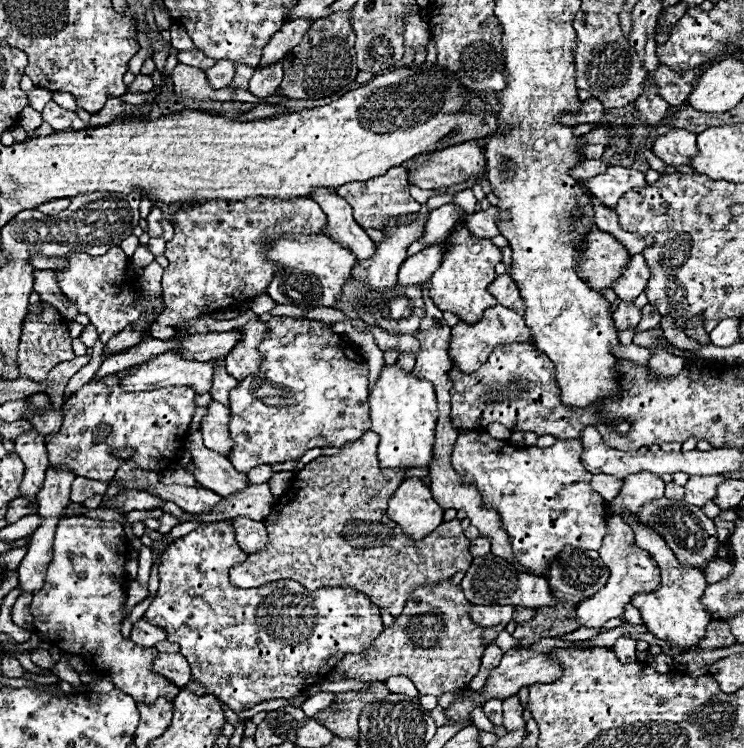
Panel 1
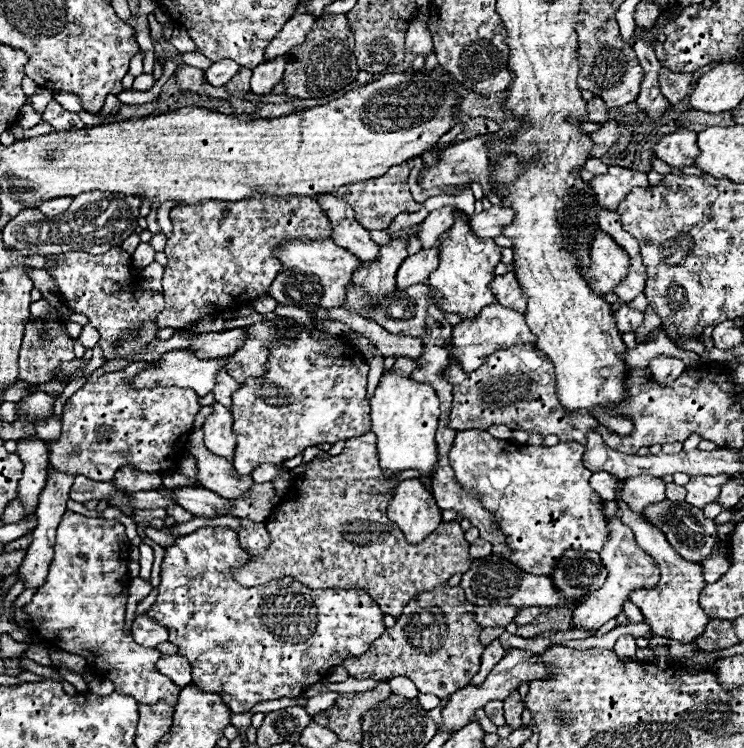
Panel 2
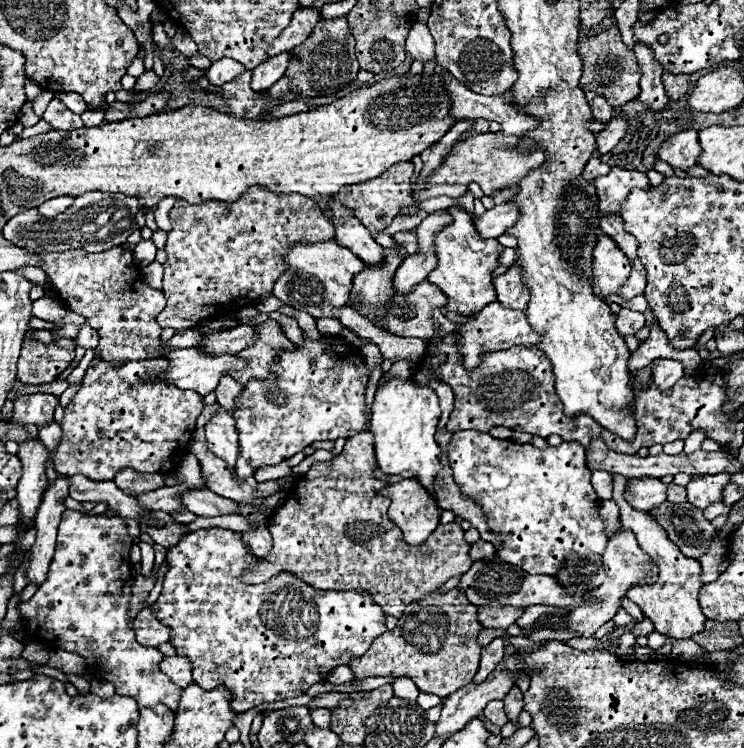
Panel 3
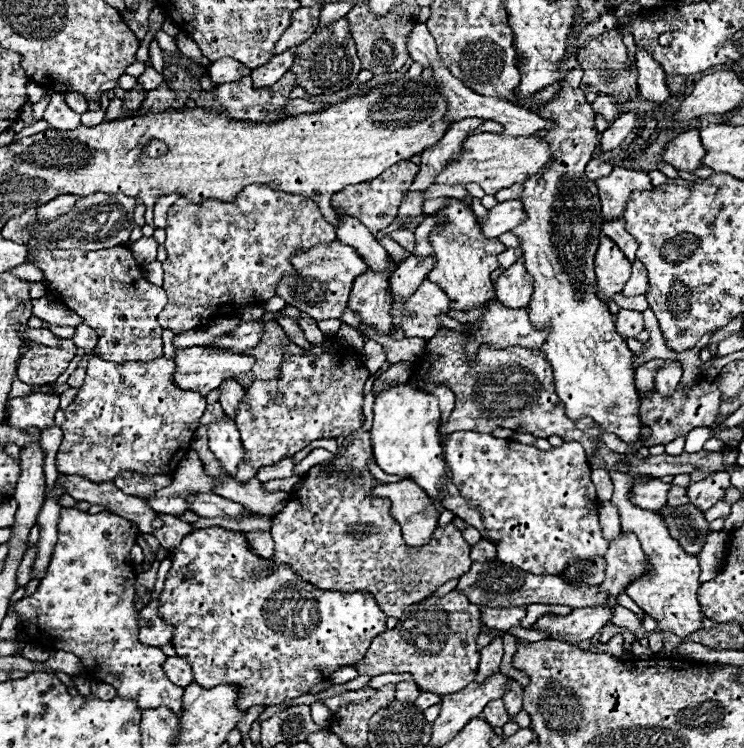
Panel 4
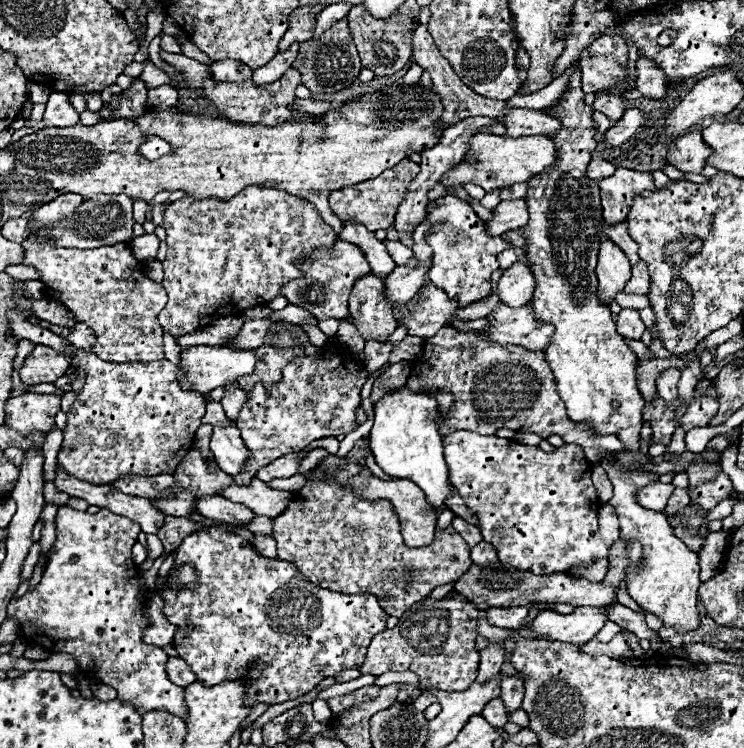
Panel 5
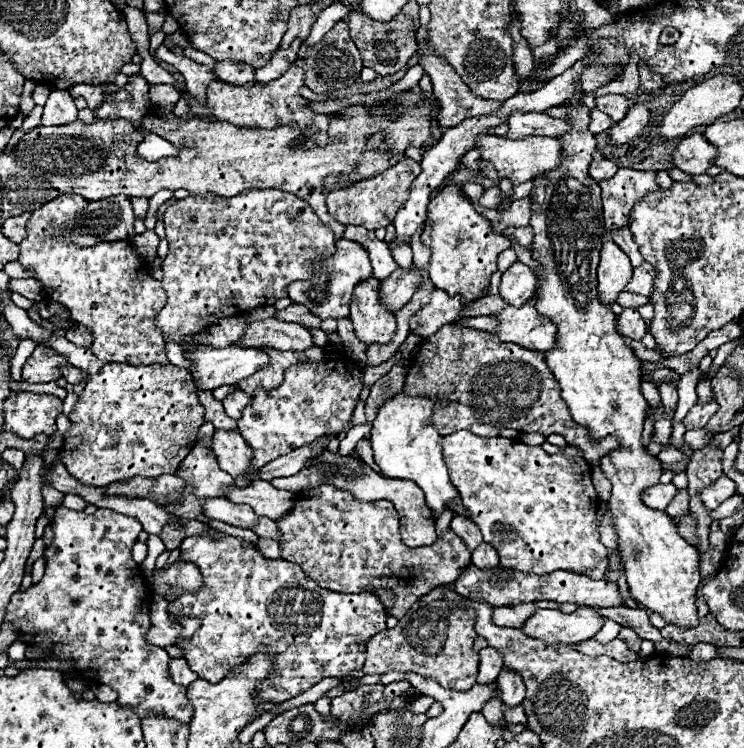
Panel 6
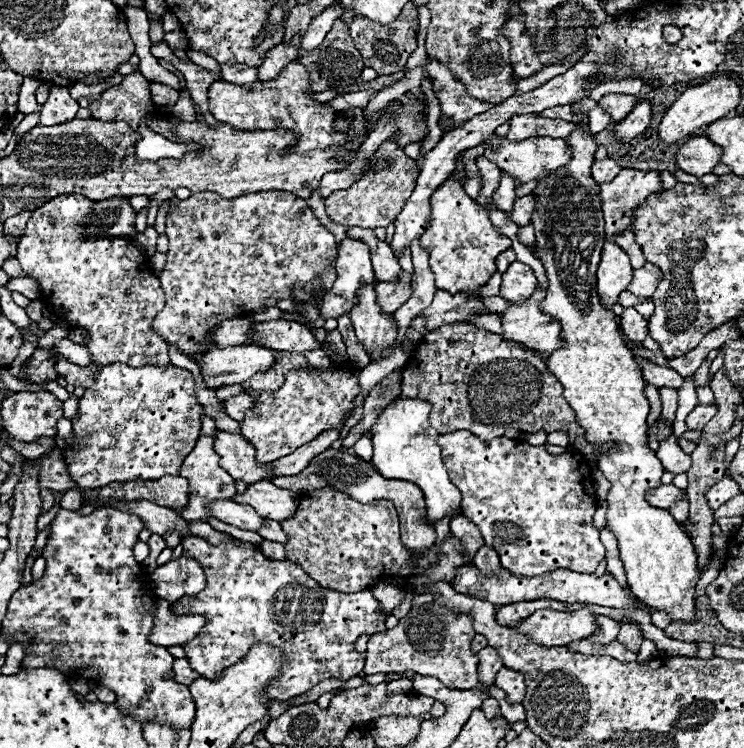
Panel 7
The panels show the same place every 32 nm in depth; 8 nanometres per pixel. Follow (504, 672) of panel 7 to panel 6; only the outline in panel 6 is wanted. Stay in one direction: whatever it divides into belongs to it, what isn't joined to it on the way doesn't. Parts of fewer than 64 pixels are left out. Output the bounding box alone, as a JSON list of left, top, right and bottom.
[496,670,524,706]

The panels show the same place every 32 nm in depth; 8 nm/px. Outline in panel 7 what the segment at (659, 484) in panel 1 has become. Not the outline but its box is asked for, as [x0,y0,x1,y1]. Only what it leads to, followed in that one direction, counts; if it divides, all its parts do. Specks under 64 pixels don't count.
[646,484,684,508]

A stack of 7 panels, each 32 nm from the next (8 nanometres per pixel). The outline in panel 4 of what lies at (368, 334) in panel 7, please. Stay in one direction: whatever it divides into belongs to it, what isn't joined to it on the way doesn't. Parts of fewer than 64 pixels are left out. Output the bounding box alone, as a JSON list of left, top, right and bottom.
[348,272,392,334]

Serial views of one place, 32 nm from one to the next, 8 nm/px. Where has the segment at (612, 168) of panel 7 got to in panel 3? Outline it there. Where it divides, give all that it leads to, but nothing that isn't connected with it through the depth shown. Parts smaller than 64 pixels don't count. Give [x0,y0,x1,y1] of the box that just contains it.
[582,158,610,180]

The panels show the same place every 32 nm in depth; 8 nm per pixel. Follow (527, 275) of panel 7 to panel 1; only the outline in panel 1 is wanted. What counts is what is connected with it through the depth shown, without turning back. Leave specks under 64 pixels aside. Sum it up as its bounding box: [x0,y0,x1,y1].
[490,274,524,314]

